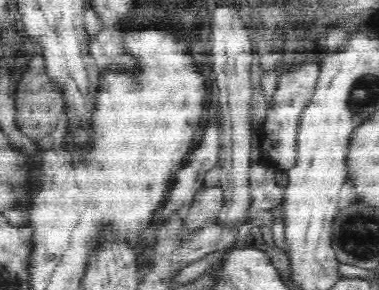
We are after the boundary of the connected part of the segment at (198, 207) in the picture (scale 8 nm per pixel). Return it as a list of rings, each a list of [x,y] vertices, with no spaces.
[[[212,187],[199,191],[193,205],[183,214],[183,223],[192,228],[214,226],[223,206],[223,189]]]

